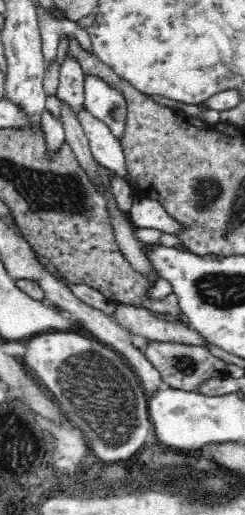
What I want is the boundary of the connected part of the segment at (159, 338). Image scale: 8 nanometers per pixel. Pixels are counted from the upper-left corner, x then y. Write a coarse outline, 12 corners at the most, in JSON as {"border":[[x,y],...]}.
{"border":[[121,304],[111,318],[136,341],[176,342],[207,349],[201,333]]}

